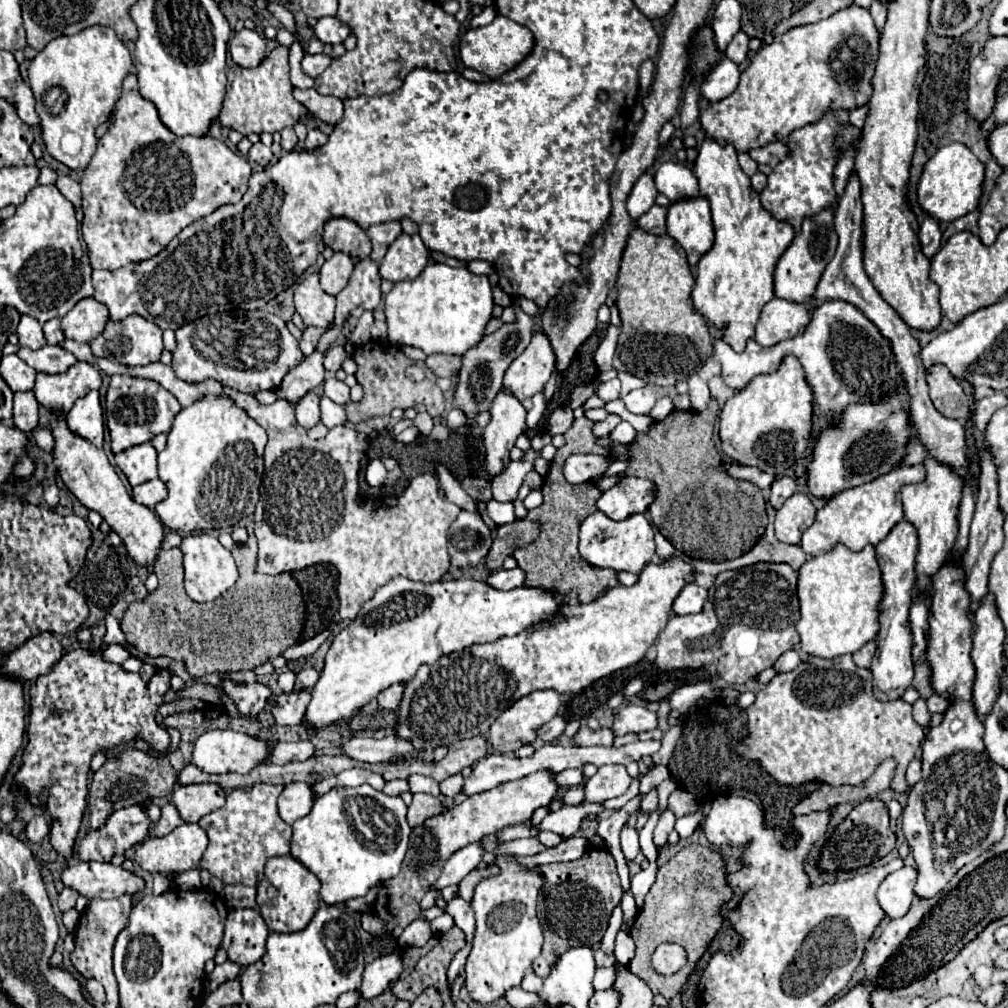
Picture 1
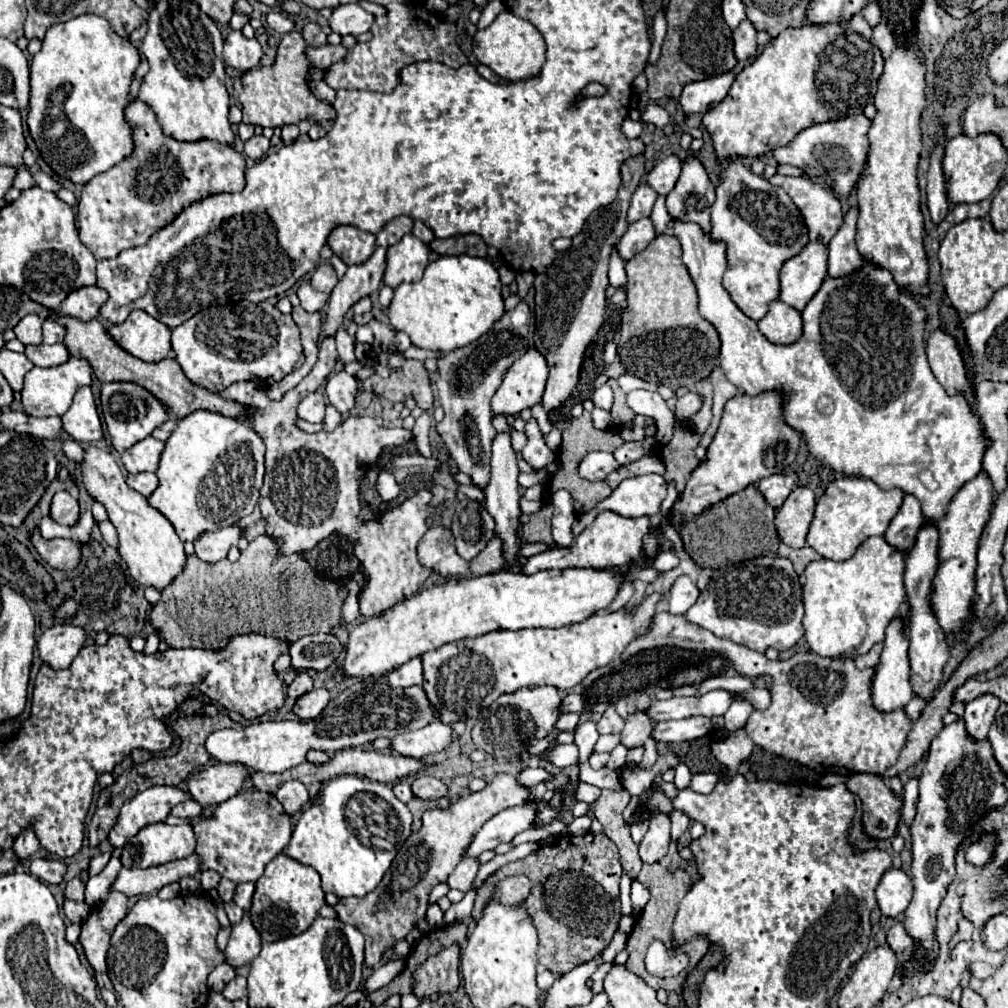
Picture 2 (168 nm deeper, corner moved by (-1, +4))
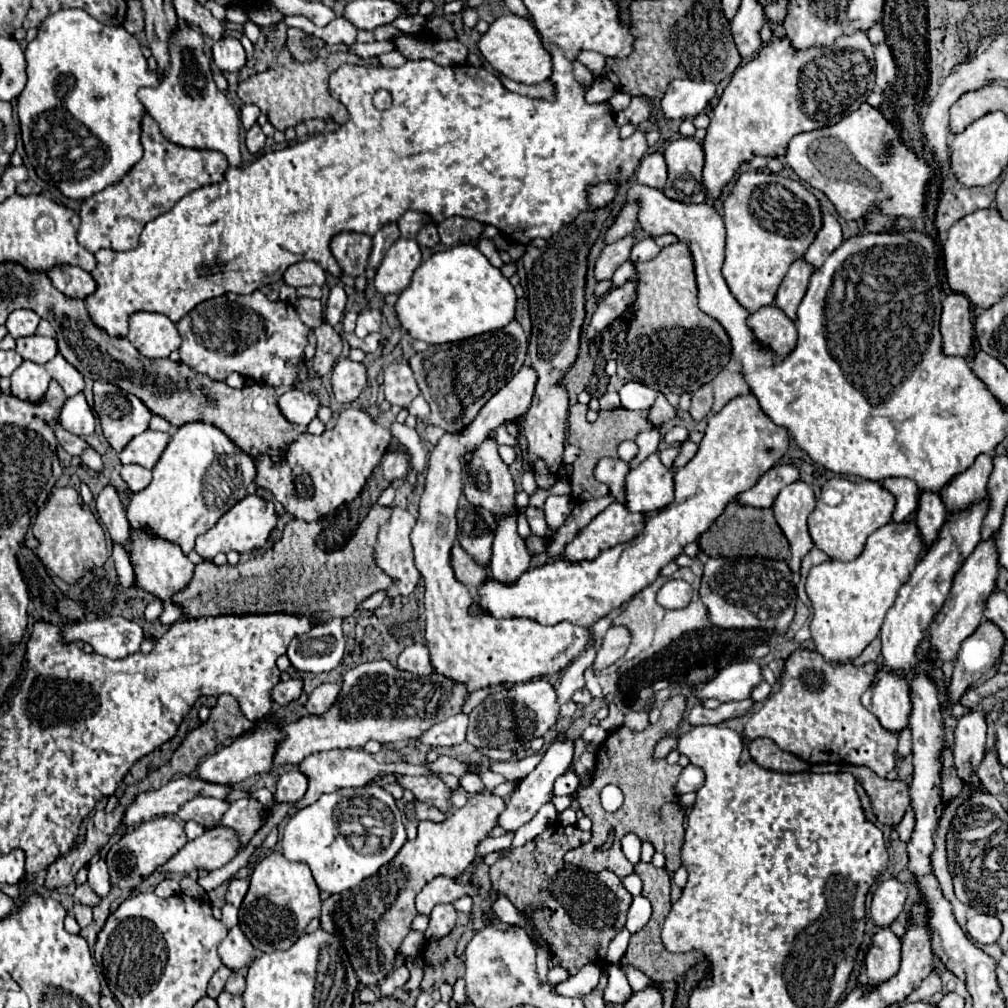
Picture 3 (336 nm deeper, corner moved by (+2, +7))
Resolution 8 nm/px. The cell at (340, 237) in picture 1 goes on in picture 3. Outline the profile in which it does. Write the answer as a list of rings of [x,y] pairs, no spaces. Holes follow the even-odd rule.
[[[338,233],[332,239],[330,249],[340,269],[350,277],[358,277],[358,275],[364,275],[364,269],[368,265],[372,237],[364,233]]]

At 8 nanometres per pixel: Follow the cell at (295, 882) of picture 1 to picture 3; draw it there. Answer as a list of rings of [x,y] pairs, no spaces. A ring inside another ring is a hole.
[[[272,851],[252,871],[250,889],[244,897],[244,901],[240,905],[240,913],[238,913],[240,929],[242,929],[242,933],[246,933],[248,941],[254,945],[254,949],[260,953],[270,953],[270,951],[278,951],[278,949],[286,951],[290,945],[294,945],[294,941],[298,941],[298,937],[304,935],[306,925],[314,917],[320,917],[320,905],[322,905],[320,889],[316,887],[316,883],[312,879],[310,867],[304,863],[292,863],[282,853]]]

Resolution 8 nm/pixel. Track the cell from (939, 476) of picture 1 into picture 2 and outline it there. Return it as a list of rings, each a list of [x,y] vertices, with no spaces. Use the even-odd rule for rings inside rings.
[[[671,222],[671,226],[683,246],[683,264],[699,292],[699,312],[719,332],[719,366],[727,380],[749,396],[769,388],[785,390],[789,396],[783,406],[783,418],[791,428],[803,434],[811,456],[843,474],[863,474],[881,486],[901,488],[921,502],[925,520],[937,524],[959,488],[979,474],[989,440],[983,436],[981,422],[971,412],[967,400],[961,394],[947,396],[943,386],[935,380],[925,354],[925,310],[917,298],[903,294],[887,270],[863,262],[861,270],[845,278],[825,278],[819,292],[801,312],[801,340],[787,346],[771,344],[721,286],[727,266],[725,244],[711,242],[711,236],[693,222]]]

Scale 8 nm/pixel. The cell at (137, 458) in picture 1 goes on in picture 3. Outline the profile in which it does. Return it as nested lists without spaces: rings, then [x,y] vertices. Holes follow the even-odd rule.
[[[146,429],[144,433],[134,437],[124,447],[124,451],[120,453],[120,461],[122,463],[136,463],[146,469],[152,469],[158,463],[160,455],[164,453],[168,443],[170,443],[170,433]]]

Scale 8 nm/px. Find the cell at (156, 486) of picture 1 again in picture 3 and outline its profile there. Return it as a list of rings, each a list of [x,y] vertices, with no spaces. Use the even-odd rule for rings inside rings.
[[[132,463],[132,465],[122,465],[120,475],[122,475],[122,479],[126,481],[126,485],[128,485],[134,493],[142,491],[142,489],[148,487],[150,481],[152,481],[152,471],[142,469],[140,465],[134,465],[134,463]]]

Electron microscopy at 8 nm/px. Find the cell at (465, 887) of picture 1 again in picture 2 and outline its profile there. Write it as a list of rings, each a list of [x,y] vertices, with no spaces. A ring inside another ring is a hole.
[[[605,834],[561,836],[555,846],[539,848],[523,860],[509,862],[491,874],[477,892],[473,918],[481,916],[493,884],[511,874],[525,874],[533,882],[527,910],[539,932],[539,962],[553,974],[565,974],[575,966],[593,960],[611,942],[621,918],[619,878],[623,874],[617,846]]]

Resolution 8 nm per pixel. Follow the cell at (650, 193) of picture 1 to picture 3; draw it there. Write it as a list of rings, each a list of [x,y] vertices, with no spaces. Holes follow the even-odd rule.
[[[636,203],[626,205],[626,207],[622,209],[620,217],[606,229],[606,233],[604,233],[604,243],[610,245],[610,243],[620,241],[622,237],[630,235],[630,233],[636,229],[636,225],[638,225],[636,215],[638,215],[638,205],[636,205]]]

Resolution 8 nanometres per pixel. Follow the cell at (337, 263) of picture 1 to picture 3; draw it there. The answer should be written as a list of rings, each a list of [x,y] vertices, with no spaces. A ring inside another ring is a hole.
[[[300,261],[286,269],[282,275],[284,283],[290,287],[304,287],[304,285],[324,285],[326,273],[316,261]]]

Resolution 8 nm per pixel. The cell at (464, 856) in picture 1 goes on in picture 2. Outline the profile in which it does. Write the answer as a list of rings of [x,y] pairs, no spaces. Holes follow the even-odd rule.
[[[529,802],[525,806],[515,806],[499,812],[491,820],[483,824],[483,828],[475,834],[473,842],[465,850],[463,858],[479,858],[485,850],[495,850],[501,842],[511,842],[519,832],[527,830],[537,812],[537,802]]]

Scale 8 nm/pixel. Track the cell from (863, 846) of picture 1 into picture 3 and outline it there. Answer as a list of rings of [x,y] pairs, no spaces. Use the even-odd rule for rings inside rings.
[[[844,765],[842,771],[852,773],[864,785],[878,821],[886,825],[898,825],[898,821],[902,821],[906,809],[910,807],[910,787],[904,781],[880,779],[874,771],[856,765]]]

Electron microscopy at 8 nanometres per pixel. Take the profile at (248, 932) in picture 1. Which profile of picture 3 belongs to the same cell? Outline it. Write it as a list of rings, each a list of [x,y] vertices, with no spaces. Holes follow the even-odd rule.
[[[232,927],[226,935],[226,939],[220,943],[218,947],[218,955],[222,959],[222,963],[232,969],[238,971],[242,967],[248,967],[252,963],[254,957],[254,947],[250,945],[250,941],[244,937],[240,927]]]

